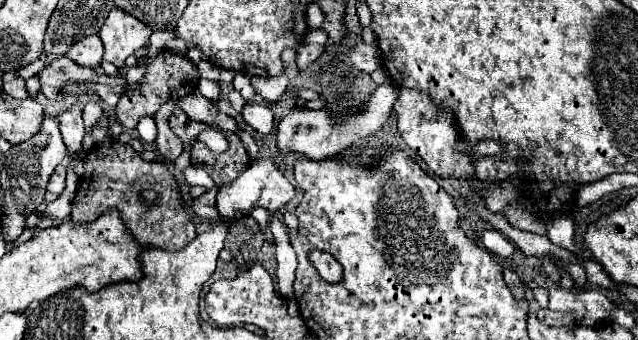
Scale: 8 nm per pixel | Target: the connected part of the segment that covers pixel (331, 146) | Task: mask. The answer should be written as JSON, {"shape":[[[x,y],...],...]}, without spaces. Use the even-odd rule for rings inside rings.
{"shape":[[[385,81],[383,85],[379,85],[373,91],[371,99],[367,101],[367,107],[361,113],[345,115],[345,117],[339,117],[339,119],[333,119],[325,111],[309,111],[309,109],[299,109],[299,107],[293,109],[277,125],[277,149],[279,149],[279,155],[299,153],[299,155],[303,155],[307,159],[321,161],[321,159],[327,159],[331,155],[341,153],[341,149],[349,147],[349,143],[353,143],[355,139],[363,139],[365,135],[373,135],[387,123],[389,111],[393,109],[393,103],[395,103],[397,95],[399,95],[397,85],[393,85],[391,81]]]}

